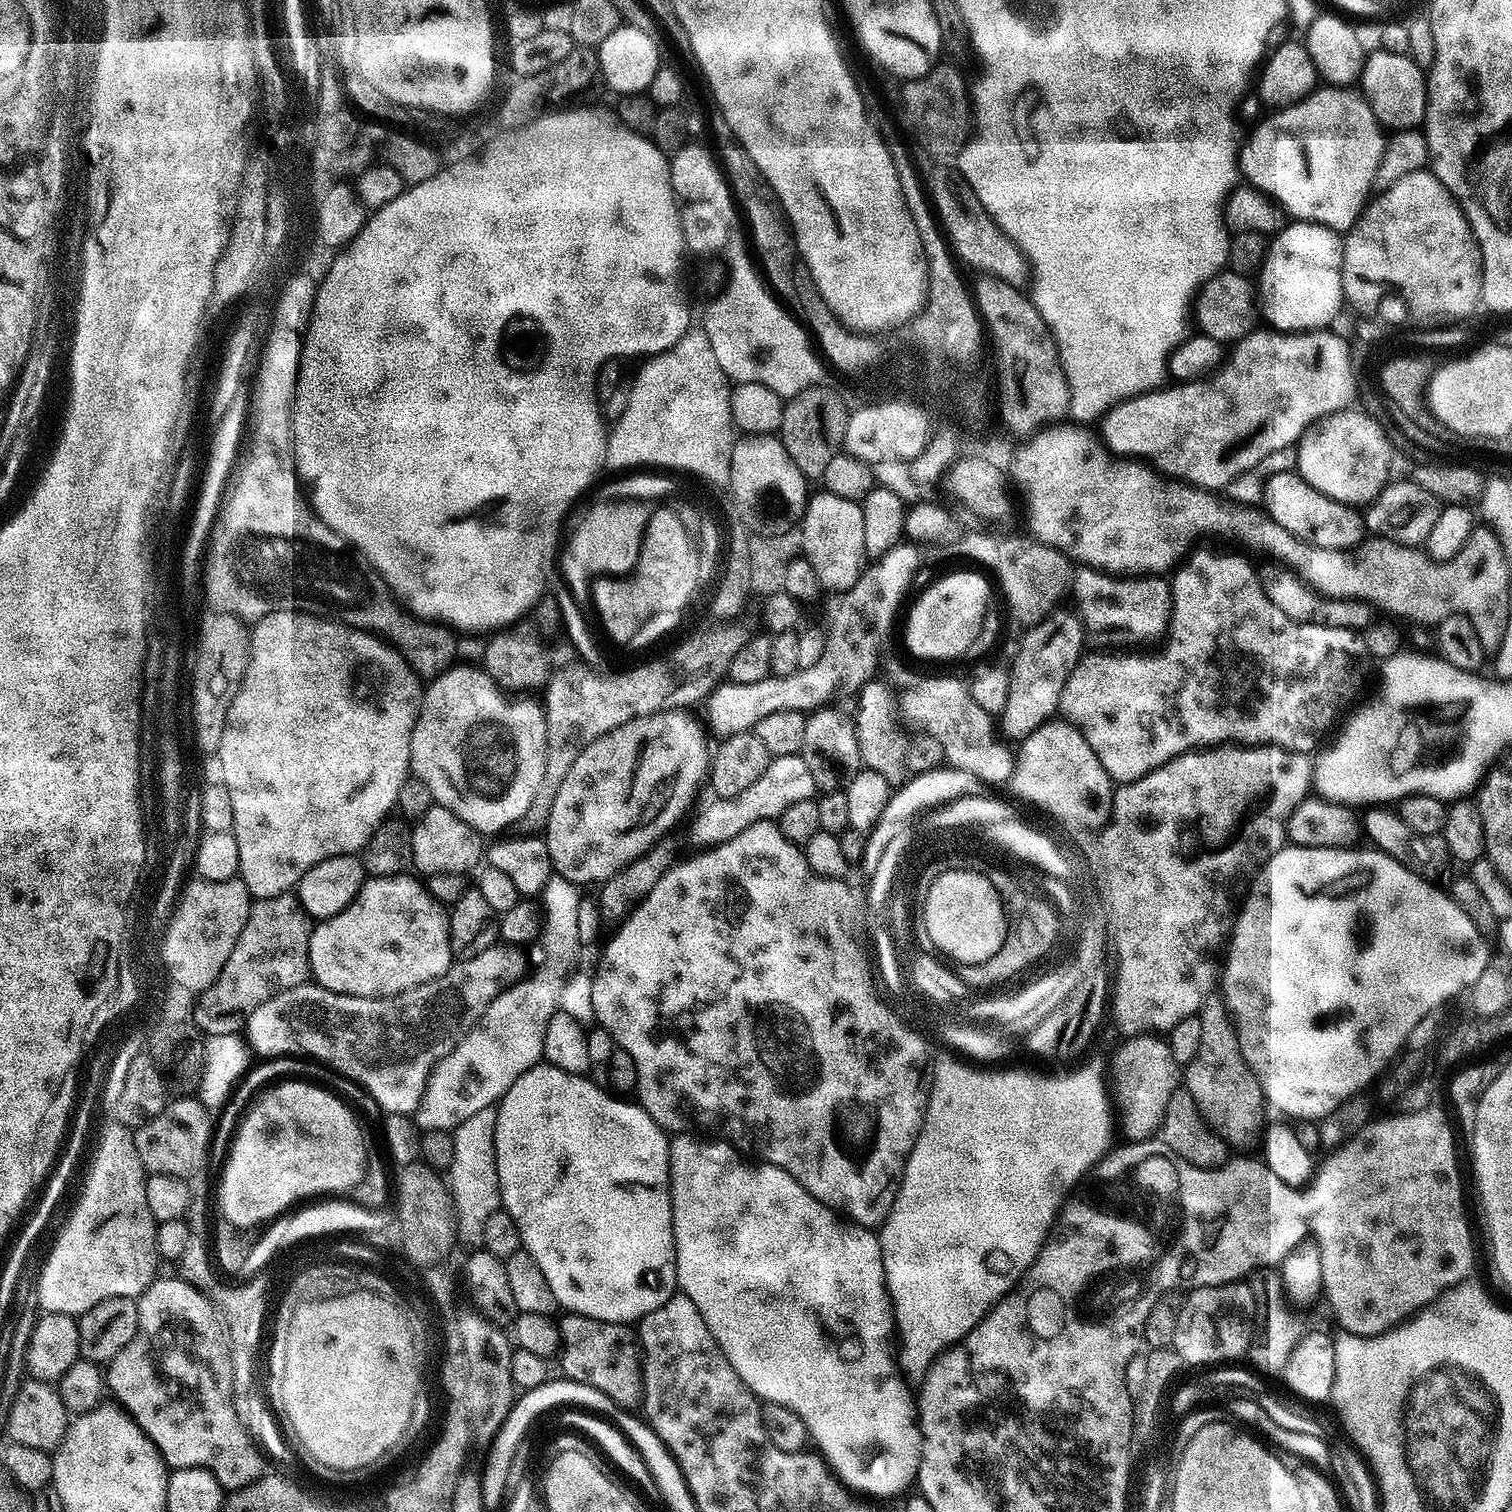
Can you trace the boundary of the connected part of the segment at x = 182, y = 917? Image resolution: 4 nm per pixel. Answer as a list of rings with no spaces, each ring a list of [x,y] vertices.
[[[239,878],[226,882],[190,880],[183,885],[173,910],[174,923],[168,936],[167,961],[176,980],[204,992],[216,981],[218,974],[222,974],[222,966],[226,966],[226,958],[230,958],[230,950],[234,950],[238,934],[242,934],[242,926],[246,926],[254,900]]]

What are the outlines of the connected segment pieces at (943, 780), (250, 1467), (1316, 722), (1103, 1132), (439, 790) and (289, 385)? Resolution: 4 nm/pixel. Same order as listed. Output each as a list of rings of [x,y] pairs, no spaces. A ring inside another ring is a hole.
[[[951,766],[913,775],[889,797],[887,806],[880,815],[878,823],[865,839],[867,842],[864,846],[864,860],[862,862],[865,875],[870,876],[878,868],[878,863],[880,863],[881,855],[885,851],[888,840],[900,832],[900,826],[904,826],[918,808],[923,811],[937,809],[949,802],[958,801],[961,797],[981,795],[983,790],[983,781],[980,781],[976,775],[958,771]]]
[[[157,1278],[138,1298],[138,1330],[134,1338],[107,1365],[107,1391],[117,1396],[115,1399],[154,1442],[169,1469],[204,1468],[214,1474],[225,1490],[245,1488],[265,1475],[266,1468],[260,1457],[261,1449],[254,1443],[236,1412],[231,1362],[220,1360],[218,1364],[210,1364],[210,1360],[204,1358],[204,1344],[188,1342],[188,1332],[184,1334],[180,1328],[174,1328],[174,1296],[170,1296],[170,1290],[172,1286],[168,1286],[168,1278]]]
[[[1195,551],[1187,557],[1186,562],[1175,569],[1170,587],[1172,623],[1168,625],[1166,633],[1169,644],[1157,656],[1081,655],[1080,661],[1066,678],[1066,686],[1062,686],[1060,691],[1059,715],[1075,726],[1082,734],[1082,738],[1086,738],[1086,742],[1090,742],[1090,750],[1098,754],[1098,762],[1102,762],[1109,778],[1117,785],[1132,784],[1138,778],[1153,772],[1158,766],[1170,762],[1175,756],[1193,750],[1207,750],[1213,746],[1271,746],[1285,748],[1291,752],[1315,753],[1316,743],[1331,726],[1336,712],[1342,711],[1355,698],[1356,691],[1364,680],[1366,649],[1363,639],[1351,628],[1299,624],[1286,618],[1286,614],[1282,614],[1282,610],[1278,610],[1278,606],[1274,606],[1274,602],[1266,598],[1257,569],[1252,569],[1251,562],[1243,560],[1240,556],[1218,556],[1214,552]]]
[[[940,1060],[942,1068],[938,1070],[938,1090],[933,1095],[932,1112],[924,1116],[924,1125],[918,1134],[918,1138],[914,1142],[914,1150],[908,1156],[908,1161],[904,1167],[904,1174],[900,1177],[900,1189],[896,1192],[896,1197],[892,1203],[892,1209],[888,1212],[888,1217],[884,1219],[883,1224],[879,1225],[878,1235],[880,1238],[880,1245],[882,1246],[882,1262],[884,1263],[884,1277],[888,1283],[888,1297],[892,1300],[892,1314],[896,1317],[896,1332],[898,1333],[898,1340],[904,1343],[904,1352],[902,1348],[902,1356],[908,1359],[908,1364],[913,1368],[917,1374],[923,1373],[928,1365],[949,1346],[954,1346],[960,1342],[976,1323],[987,1314],[991,1308],[999,1302],[1007,1292],[1011,1292],[1016,1287],[1016,1283],[1020,1281],[1025,1270],[1027,1270],[1036,1260],[1037,1253],[1040,1252],[1041,1245],[1048,1238],[1054,1219],[1058,1214],[1058,1199],[1056,1200],[1056,1188],[1063,1186],[1067,1180],[1072,1180],[1083,1177],[1085,1172],[1104,1156],[1104,1153],[1109,1151],[1110,1145],[1113,1143],[1112,1134],[1110,1132],[1110,1122],[1112,1123],[1112,1116],[1110,1113],[1110,1098],[1106,1093],[1106,1082],[1100,1078],[1100,1072],[1096,1068],[1085,1068],[1084,1066],[1077,1067],[1078,1075],[1070,1078],[1037,1078],[1036,1076],[980,1076],[978,1070],[970,1070],[963,1068],[962,1062],[953,1062],[953,1060]]]
[[[453,666],[423,689],[420,713],[410,738],[410,772],[426,782],[433,801],[462,818],[475,832],[489,834],[519,825],[522,814],[530,810],[538,786],[546,774],[546,722],[544,709],[532,700],[507,700],[505,693],[483,667]]]
[[[276,326],[263,344],[266,366],[262,367],[266,368],[266,382],[260,384],[260,390],[251,390],[242,447],[224,487],[216,520],[207,539],[204,560],[208,566],[208,596],[211,605],[215,609],[228,609],[230,613],[237,612],[246,617],[259,616],[264,608],[256,604],[256,596],[250,596],[250,592],[242,596],[242,586],[238,586],[236,580],[228,580],[230,564],[226,562],[232,558],[232,548],[236,548],[236,530],[290,532],[298,523],[296,507],[300,504],[296,497],[296,469],[289,461],[292,459],[290,414],[296,375],[302,359],[302,336],[297,329]]]

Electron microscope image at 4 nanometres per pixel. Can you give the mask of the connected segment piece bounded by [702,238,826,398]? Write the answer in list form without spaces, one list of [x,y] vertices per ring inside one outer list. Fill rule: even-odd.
[[[732,238],[723,249],[728,271],[726,283],[719,289],[720,297],[705,310],[702,327],[706,338],[710,338],[710,350],[714,350],[714,358],[718,358],[718,366],[729,381],[758,382],[770,386],[782,398],[791,398],[802,390],[817,387],[823,381],[820,379],[826,364],[818,355],[807,327],[797,317],[796,321],[770,291],[765,277],[754,267],[749,245],[745,244]]]

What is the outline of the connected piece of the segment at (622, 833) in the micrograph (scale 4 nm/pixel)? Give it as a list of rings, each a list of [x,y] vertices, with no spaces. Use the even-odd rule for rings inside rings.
[[[673,710],[671,712],[651,712],[649,716],[639,716],[614,730],[610,730],[610,734],[602,734],[602,738],[590,742],[590,746],[586,746],[586,750],[582,750],[582,754],[578,754],[578,758],[574,758],[574,766],[570,766],[566,778],[562,778],[562,786],[558,786],[558,794],[554,794],[554,806],[550,806],[550,818],[546,829],[546,839],[555,875],[566,878],[577,886],[585,886],[584,884],[592,882],[594,884],[603,883],[614,874],[618,874],[628,864],[635,862],[640,856],[646,855],[653,847],[659,845],[664,840],[663,836],[684,815],[686,815],[685,817],[689,815],[688,807],[695,802],[696,795],[700,792],[700,783],[703,780],[705,783],[710,776],[710,744],[708,748],[708,740],[704,737],[699,722],[691,716],[692,714],[688,710]]]

